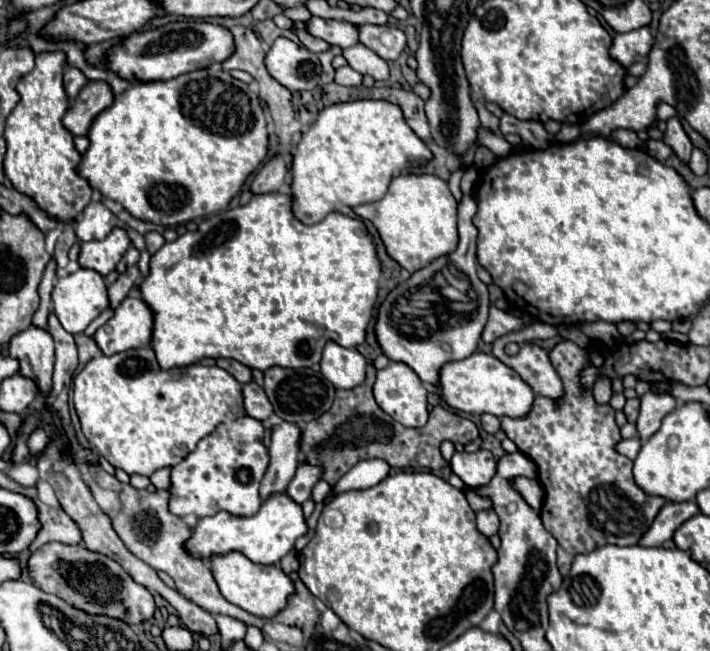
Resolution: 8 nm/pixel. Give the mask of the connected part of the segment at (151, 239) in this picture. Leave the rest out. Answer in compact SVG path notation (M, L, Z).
M156 231L146 233L146 237L144 237L144 239L146 239L146 247L148 247L148 251L150 251L150 253L158 251L158 249L164 245L164 237Z

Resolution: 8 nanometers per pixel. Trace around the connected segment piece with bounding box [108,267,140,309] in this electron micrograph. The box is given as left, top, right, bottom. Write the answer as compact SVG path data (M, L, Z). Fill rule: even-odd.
M128 267L112 285L108 285L108 299L110 299L110 309L116 309L130 293L130 289L136 285L140 279L140 271L136 267Z

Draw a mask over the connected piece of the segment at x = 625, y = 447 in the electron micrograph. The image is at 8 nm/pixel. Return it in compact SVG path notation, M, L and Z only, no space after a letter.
M637 437L621 440L618 445L616 445L616 451L618 451L618 453L622 453L622 455L626 455L626 457L630 457L630 459L634 459L634 457L638 455L640 449L641 442Z

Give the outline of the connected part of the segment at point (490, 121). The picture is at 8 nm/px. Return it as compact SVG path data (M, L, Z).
M474 101L474 107L476 107L478 115L480 115L480 123L482 123L482 127L486 127L486 129L498 133L498 117L492 115L492 113L486 109L484 101Z

